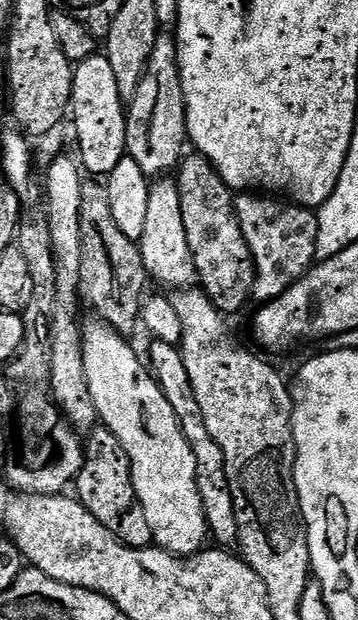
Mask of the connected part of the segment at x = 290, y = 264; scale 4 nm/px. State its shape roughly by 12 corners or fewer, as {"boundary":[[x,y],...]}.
{"boundary":[[235,197],[256,267],[251,298],[286,293],[317,262],[315,210]]}

